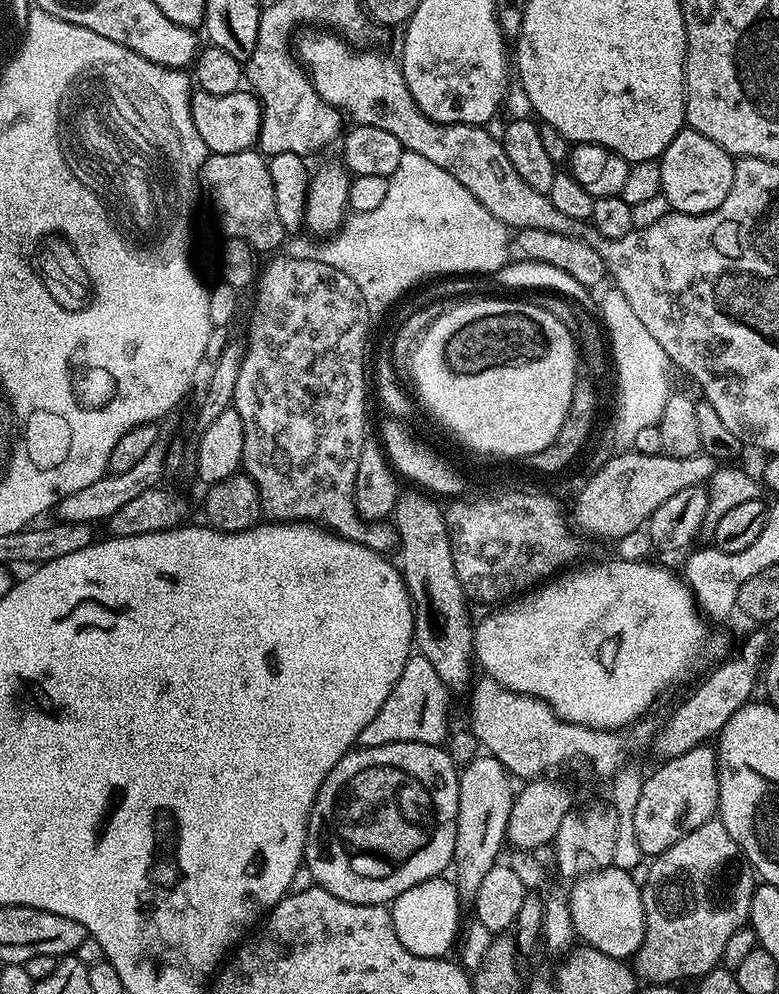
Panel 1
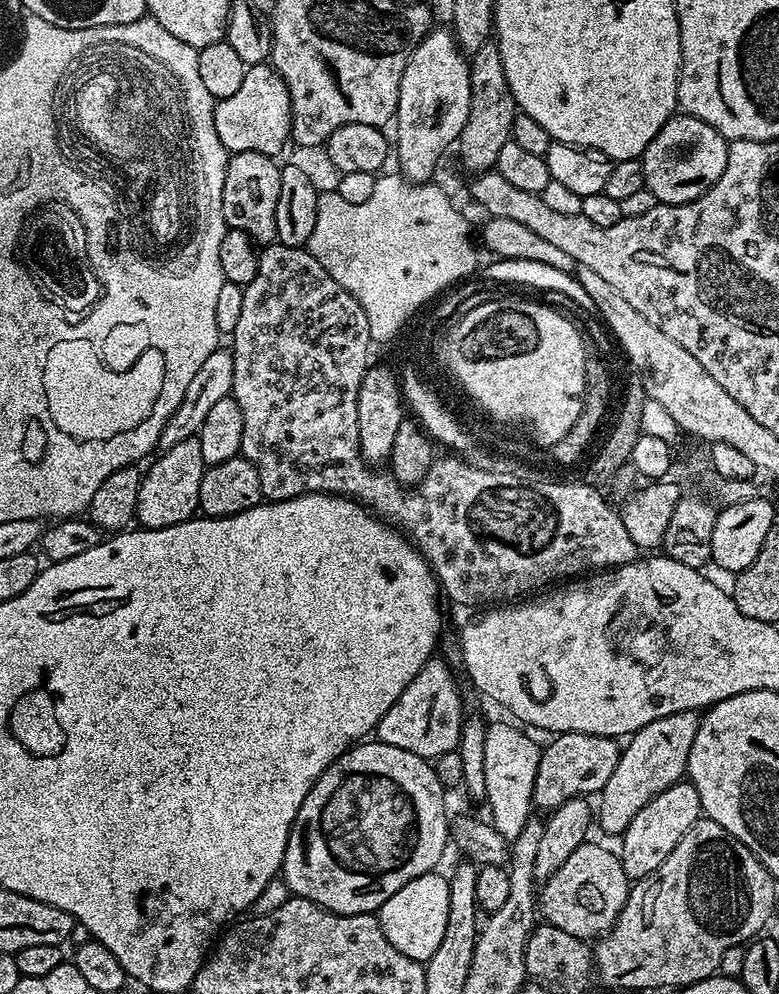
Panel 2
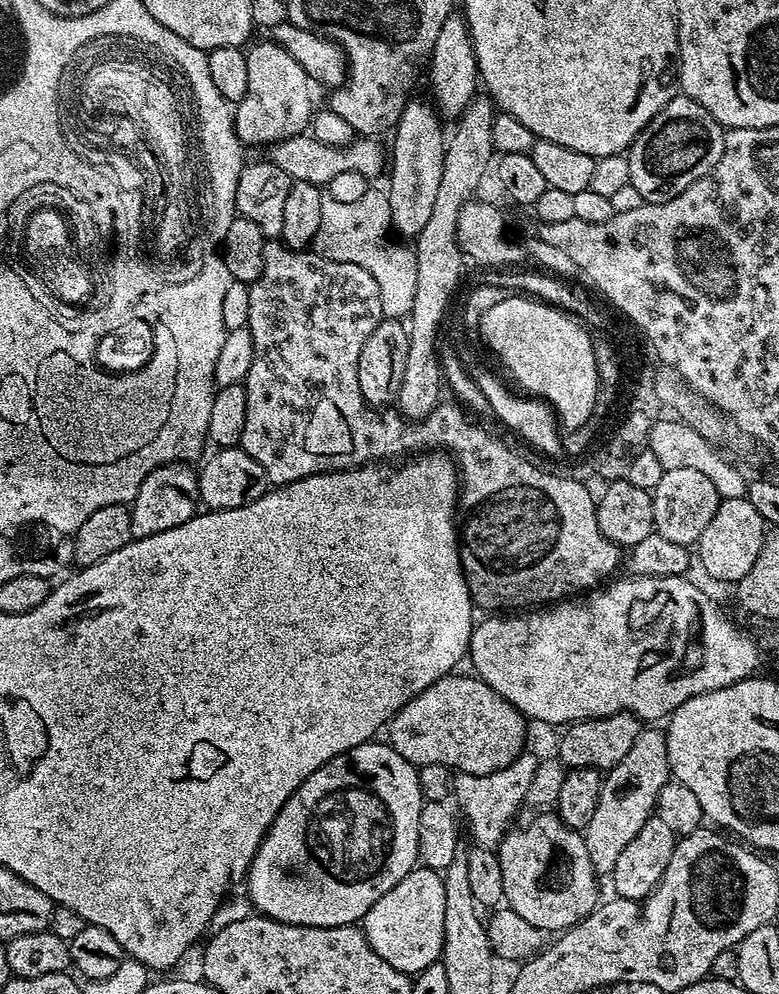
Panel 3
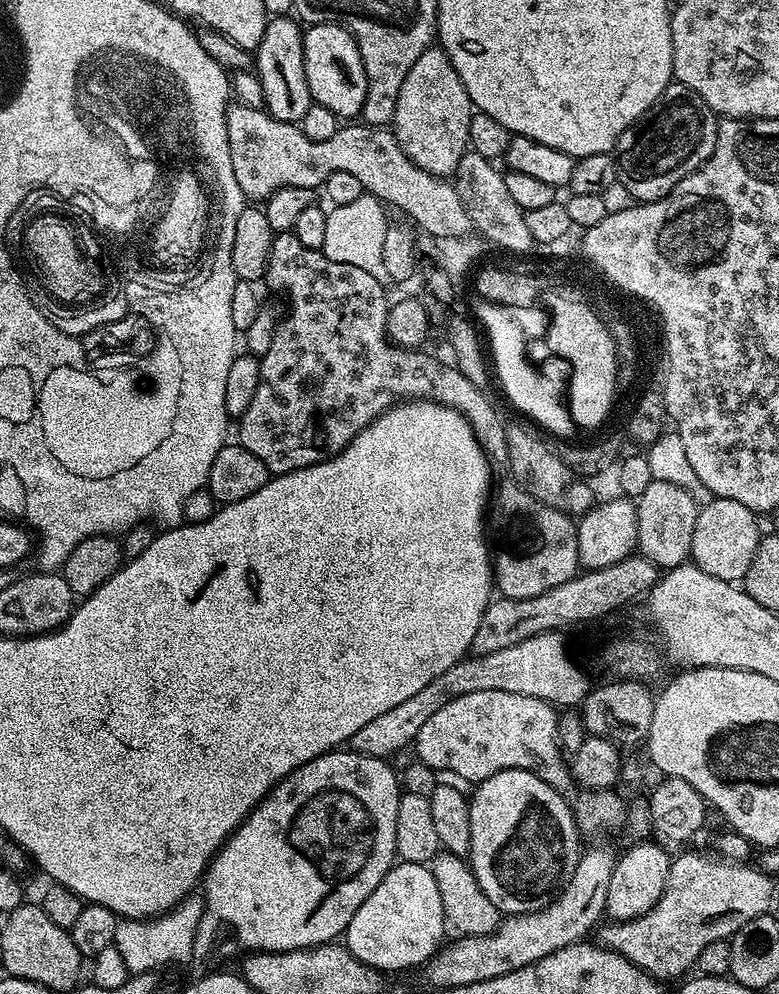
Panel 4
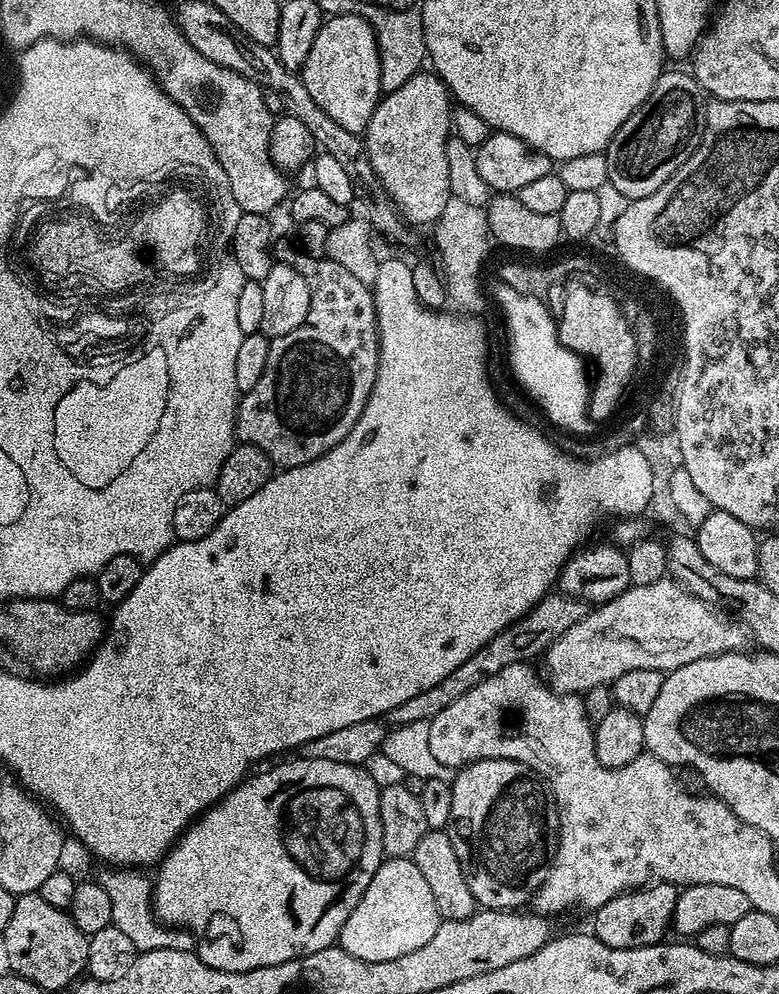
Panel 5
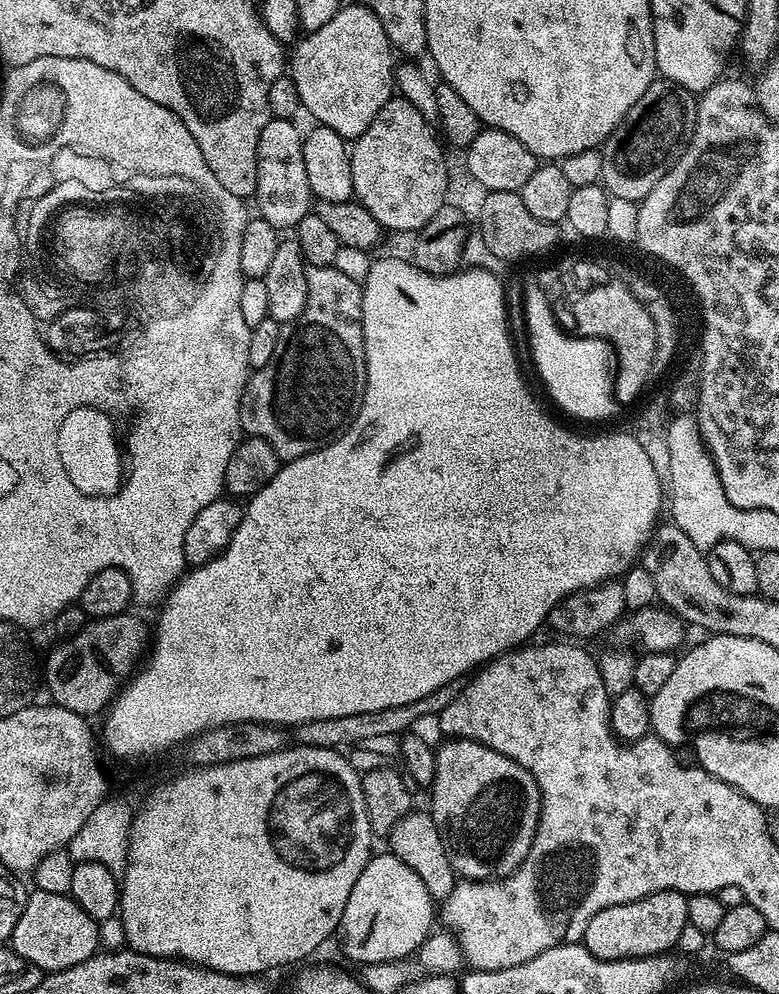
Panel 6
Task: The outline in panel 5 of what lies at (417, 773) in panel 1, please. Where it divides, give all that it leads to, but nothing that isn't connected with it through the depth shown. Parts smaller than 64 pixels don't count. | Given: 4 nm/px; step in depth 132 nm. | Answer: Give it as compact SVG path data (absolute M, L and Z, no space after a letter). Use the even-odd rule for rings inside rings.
M326 758L288 760L285 764L276 764L273 768L258 773L257 776L249 775L213 804L203 816L193 820L183 836L168 849L168 853L160 861L155 869L157 872L152 886L152 911L155 912L156 919L161 925L191 932L194 951L200 960L212 968L227 972L245 972L262 966L278 966L282 962L290 962L294 958L302 958L306 954L333 947L339 941L346 918L350 918L354 906L358 906L362 894L366 894L370 878L374 878L385 859L382 822L378 814L380 790L363 766L326 762Z

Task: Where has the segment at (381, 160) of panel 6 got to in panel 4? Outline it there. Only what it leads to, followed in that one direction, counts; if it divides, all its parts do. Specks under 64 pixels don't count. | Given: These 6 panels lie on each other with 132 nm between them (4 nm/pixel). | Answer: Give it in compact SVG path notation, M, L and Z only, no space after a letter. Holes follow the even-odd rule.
M433 46L410 66L410 74L406 74L406 82L402 82L402 94L398 94L390 131L398 146L402 146L418 167L432 176L452 178L464 152L470 148L468 139L473 111L472 99L466 94L466 86L462 86L458 70L443 48Z

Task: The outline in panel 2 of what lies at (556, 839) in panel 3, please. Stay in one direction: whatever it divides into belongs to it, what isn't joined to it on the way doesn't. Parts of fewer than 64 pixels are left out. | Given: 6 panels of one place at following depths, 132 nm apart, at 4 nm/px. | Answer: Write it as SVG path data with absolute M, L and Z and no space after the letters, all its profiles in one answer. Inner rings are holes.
M592 843L578 846L578 850L574 850L574 854L570 854L570 858L556 868L556 873L543 881L538 892L538 908L543 919L585 942L595 941L611 928L624 905L623 899L618 897L626 888L619 855L613 849L611 852L600 844Z

